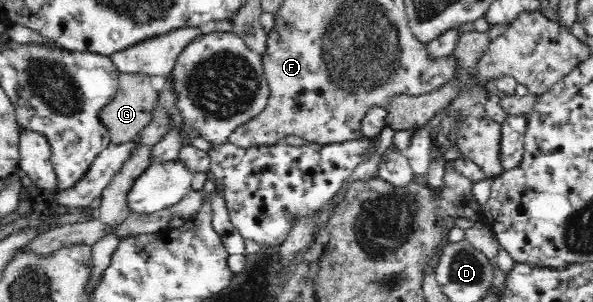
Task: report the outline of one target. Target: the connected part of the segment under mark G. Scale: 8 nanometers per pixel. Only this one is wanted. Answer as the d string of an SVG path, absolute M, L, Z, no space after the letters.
M120 73L116 95L113 95L113 98L104 104L104 107L101 107L99 111L100 121L108 130L110 143L121 144L136 140L140 131L150 125L160 93L150 81L152 81L150 76L145 74Z

